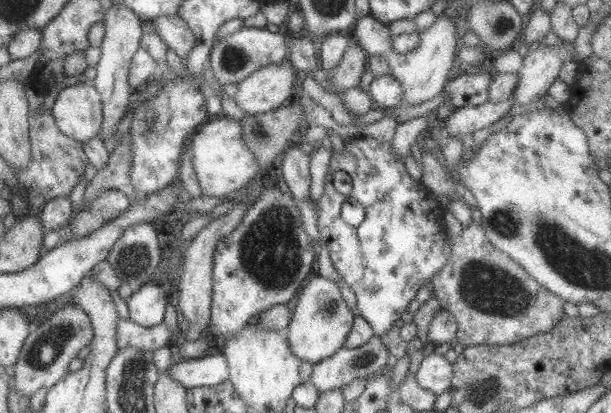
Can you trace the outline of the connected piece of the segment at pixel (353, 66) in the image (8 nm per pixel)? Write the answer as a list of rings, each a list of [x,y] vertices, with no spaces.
[[[349,37],[347,52],[341,63],[333,71],[328,72],[334,93],[341,94],[340,90],[359,87],[363,71],[368,67],[368,57],[358,39]]]

